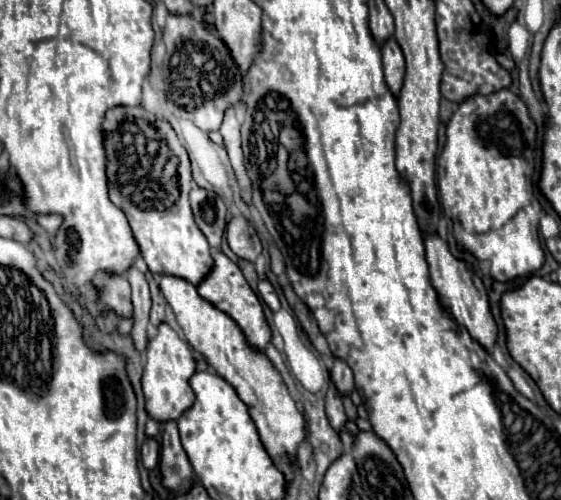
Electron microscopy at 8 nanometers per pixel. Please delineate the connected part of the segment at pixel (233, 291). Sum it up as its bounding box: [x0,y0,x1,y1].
[197,251,271,351]

